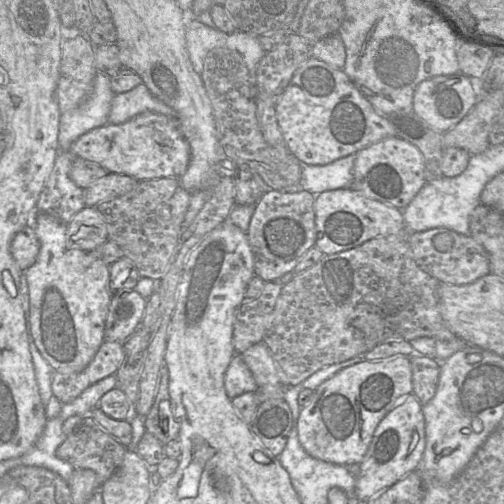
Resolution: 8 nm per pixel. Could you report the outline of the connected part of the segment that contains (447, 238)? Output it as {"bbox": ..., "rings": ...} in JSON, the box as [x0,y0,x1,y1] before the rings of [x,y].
{"bbox":[408,227,491,285],"rings":[[[436,227],[411,232],[408,241],[417,265],[440,282],[463,285],[491,273],[488,252],[471,235],[460,234],[445,227]]]}

